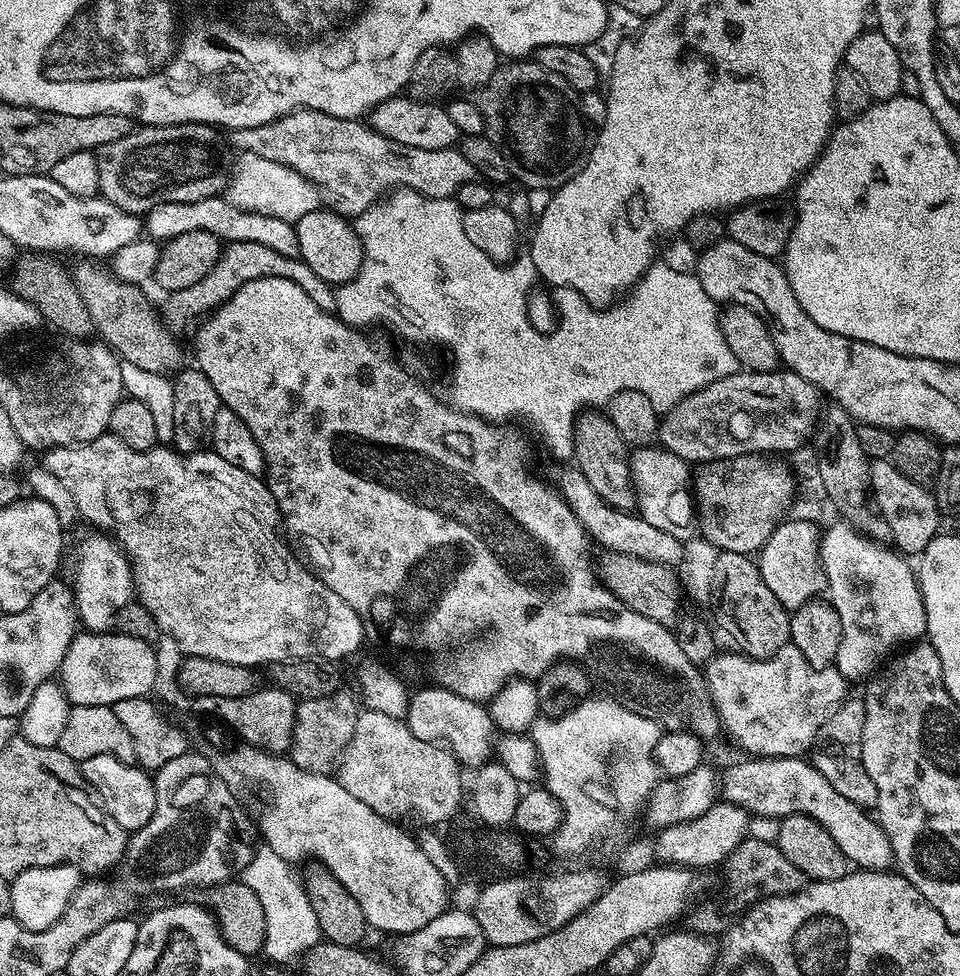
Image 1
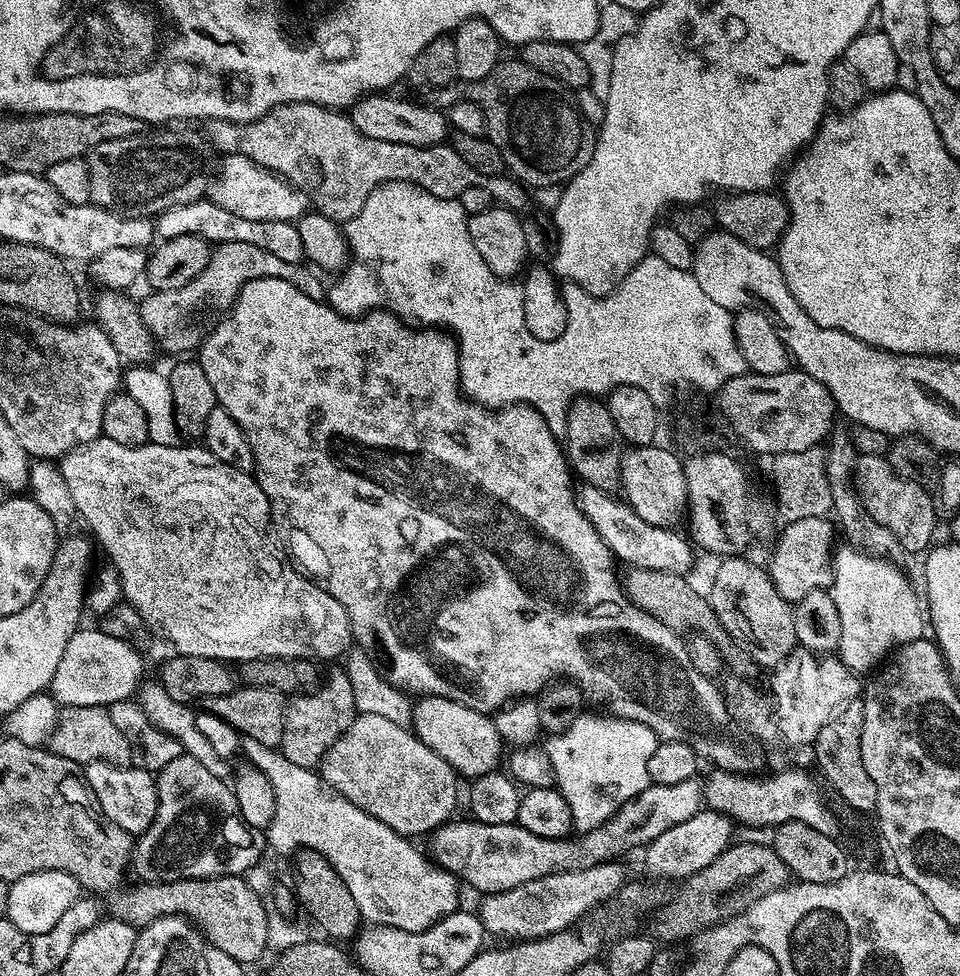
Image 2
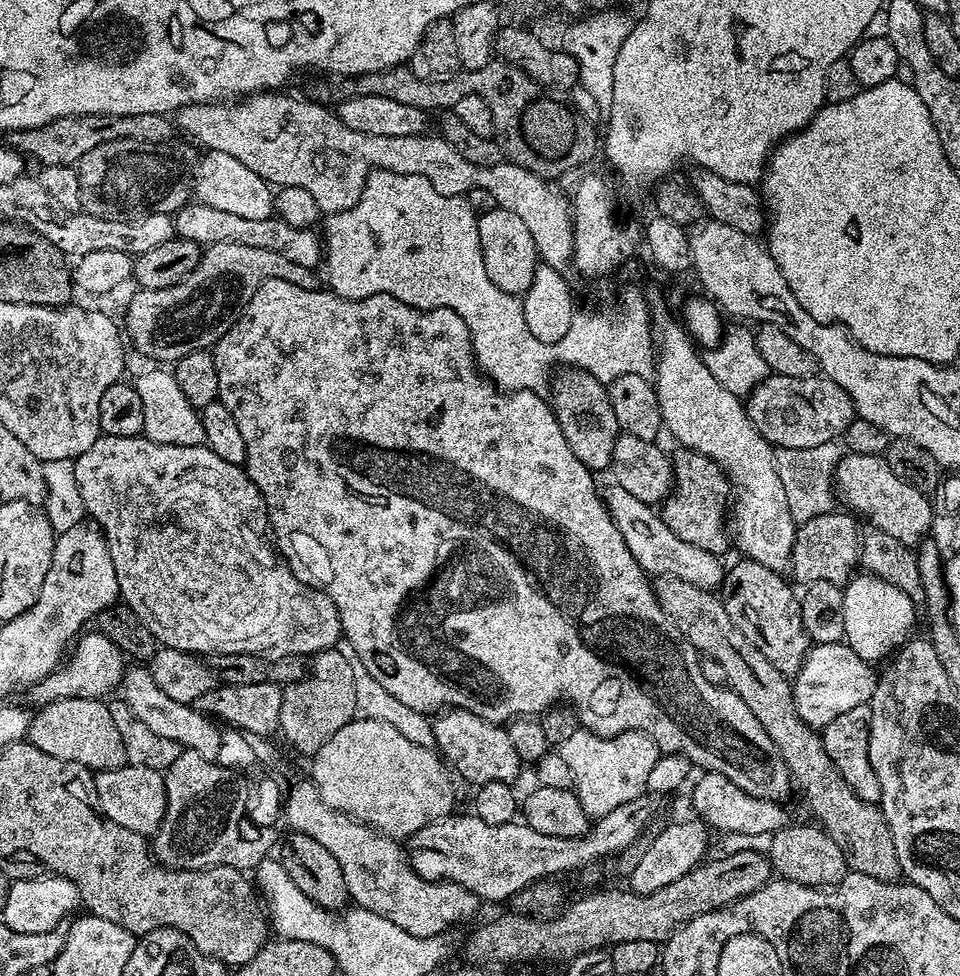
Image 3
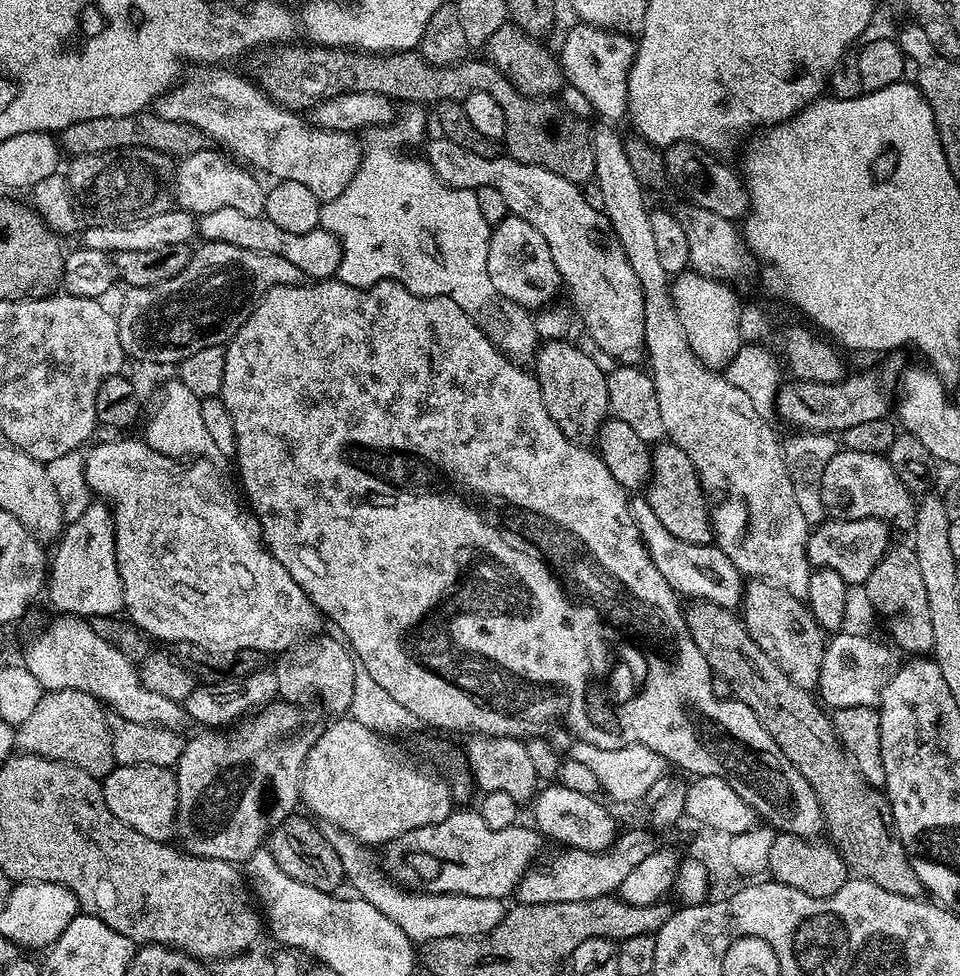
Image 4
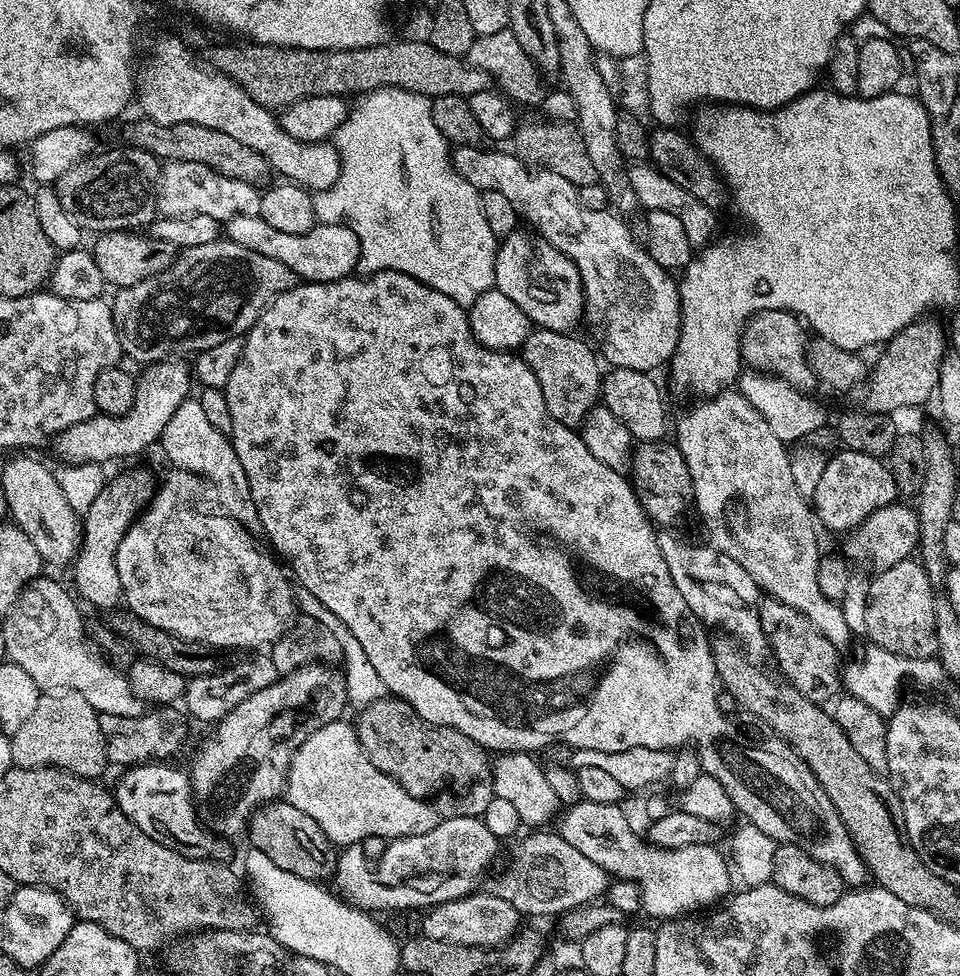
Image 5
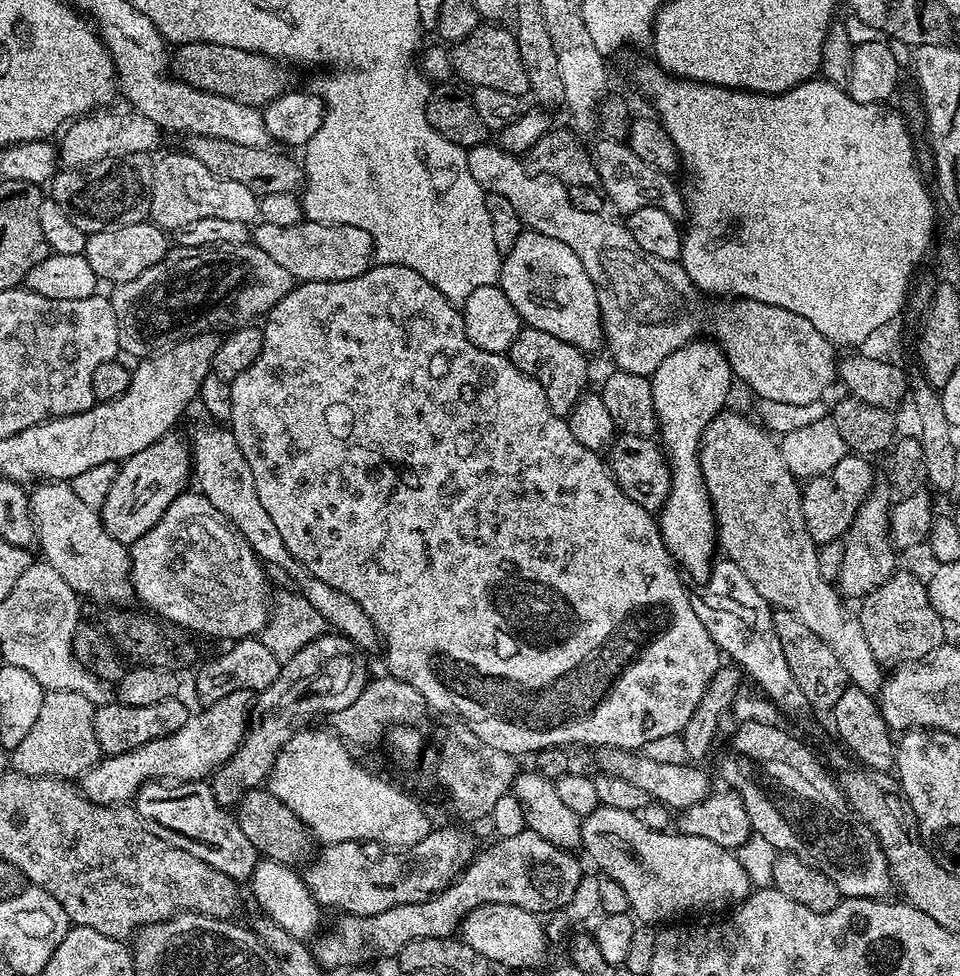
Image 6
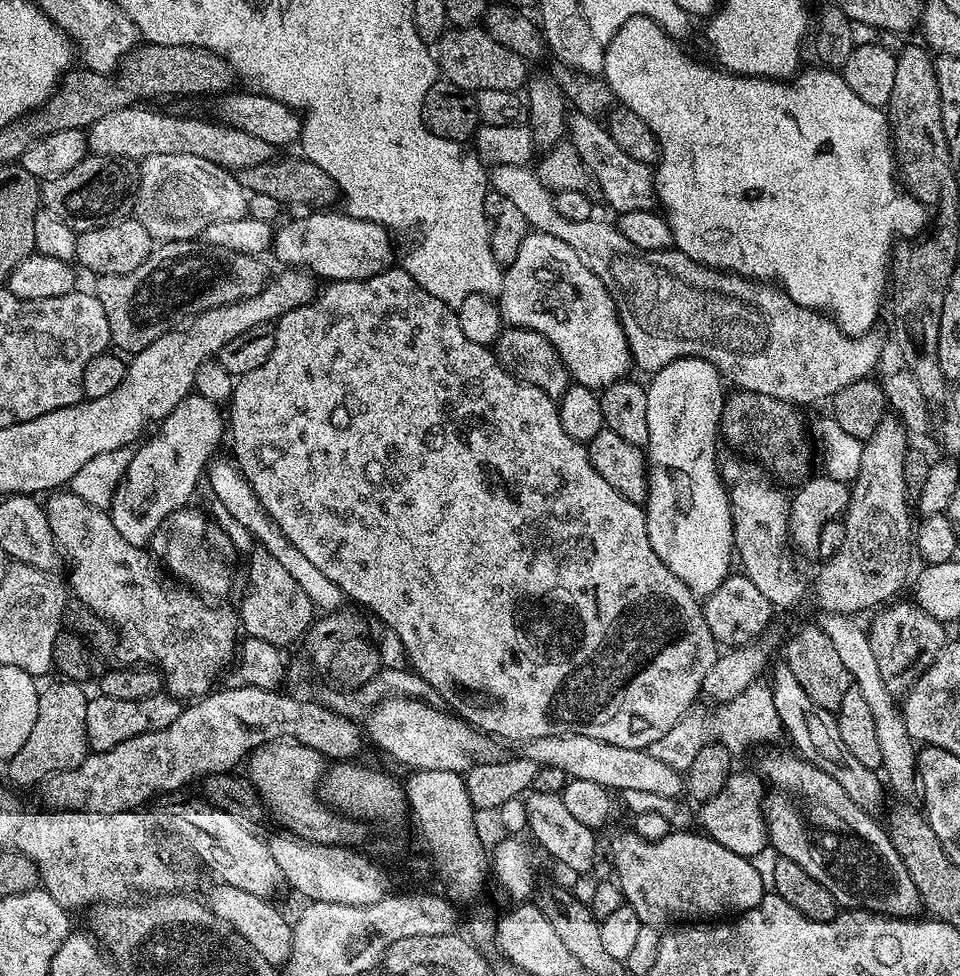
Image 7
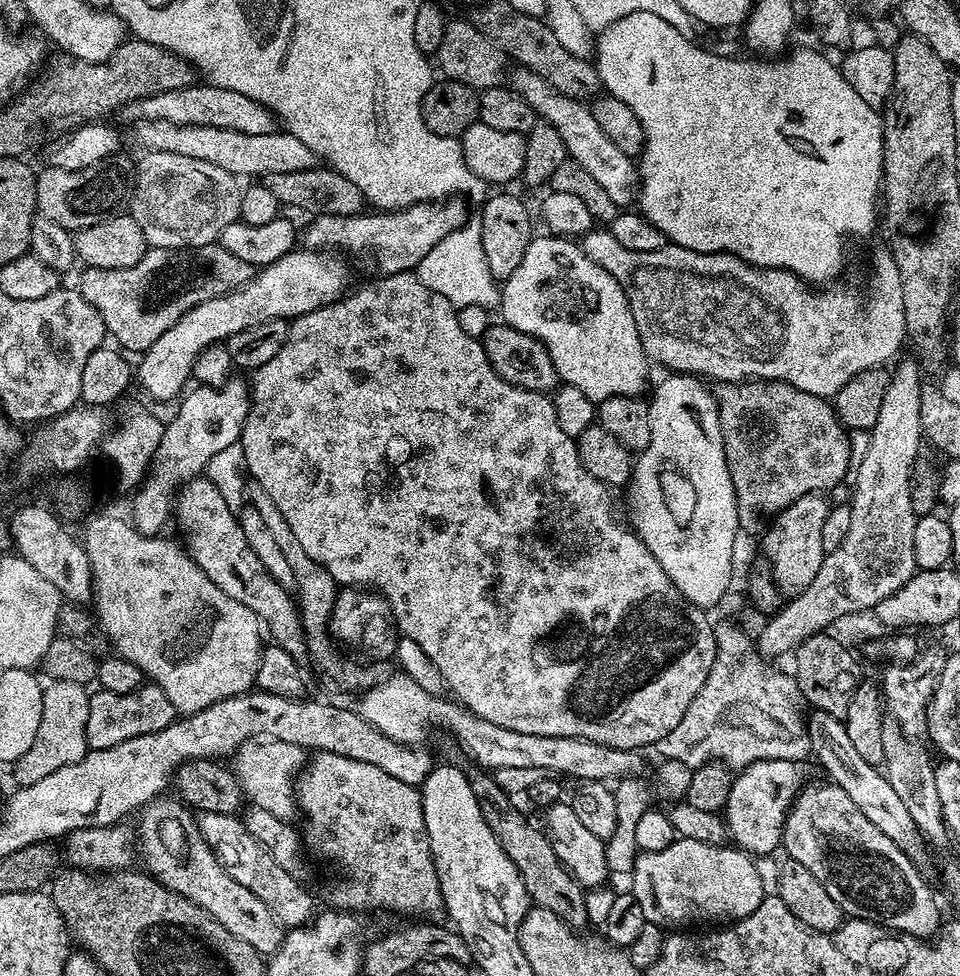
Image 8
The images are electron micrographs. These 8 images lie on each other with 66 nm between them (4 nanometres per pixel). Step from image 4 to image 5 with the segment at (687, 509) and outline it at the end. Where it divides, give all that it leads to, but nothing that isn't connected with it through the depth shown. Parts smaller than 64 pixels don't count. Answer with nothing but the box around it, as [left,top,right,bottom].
[630,440,692,525]

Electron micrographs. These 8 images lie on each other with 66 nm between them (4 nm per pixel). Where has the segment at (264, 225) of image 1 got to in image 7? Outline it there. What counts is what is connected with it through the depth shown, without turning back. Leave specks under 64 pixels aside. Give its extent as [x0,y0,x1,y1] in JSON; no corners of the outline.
[271,210,393,282]

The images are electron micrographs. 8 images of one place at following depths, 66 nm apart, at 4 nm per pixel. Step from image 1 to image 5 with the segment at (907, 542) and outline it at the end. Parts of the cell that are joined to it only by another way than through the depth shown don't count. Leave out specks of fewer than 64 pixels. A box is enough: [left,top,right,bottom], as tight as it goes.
[810,448,897,534]

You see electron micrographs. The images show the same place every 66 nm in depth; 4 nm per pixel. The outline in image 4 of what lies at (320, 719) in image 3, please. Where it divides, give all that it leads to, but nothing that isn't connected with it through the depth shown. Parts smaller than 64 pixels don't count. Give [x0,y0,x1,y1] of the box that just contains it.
[274,634,354,714]

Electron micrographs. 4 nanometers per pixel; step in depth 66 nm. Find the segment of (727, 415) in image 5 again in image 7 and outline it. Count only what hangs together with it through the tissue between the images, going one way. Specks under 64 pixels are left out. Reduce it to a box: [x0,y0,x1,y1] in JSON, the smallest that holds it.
[719,454,918,798]

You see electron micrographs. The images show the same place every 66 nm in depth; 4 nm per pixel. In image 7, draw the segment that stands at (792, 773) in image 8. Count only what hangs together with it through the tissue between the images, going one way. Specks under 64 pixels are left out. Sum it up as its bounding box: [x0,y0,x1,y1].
[698,771,769,857]

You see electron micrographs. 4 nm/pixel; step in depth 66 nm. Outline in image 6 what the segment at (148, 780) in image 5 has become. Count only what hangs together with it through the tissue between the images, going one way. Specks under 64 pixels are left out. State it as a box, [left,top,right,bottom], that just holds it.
[134,780,257,881]

